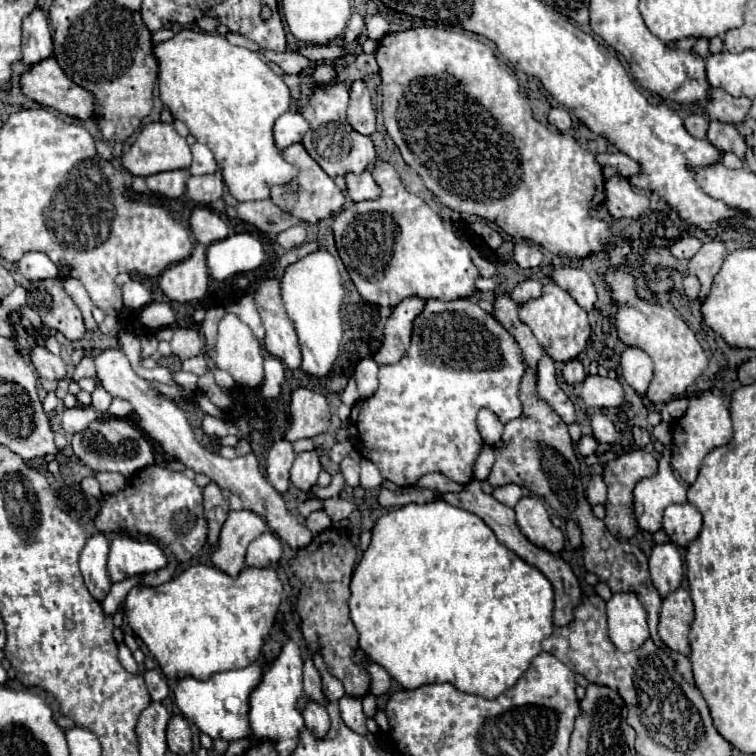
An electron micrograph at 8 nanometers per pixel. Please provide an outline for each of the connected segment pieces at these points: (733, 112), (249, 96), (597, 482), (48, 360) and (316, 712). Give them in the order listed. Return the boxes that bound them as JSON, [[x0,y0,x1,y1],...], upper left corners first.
[[705,87,751,125],[153,29,297,201],[587,475,607,505],[29,347,67,381],[303,701,331,739]]

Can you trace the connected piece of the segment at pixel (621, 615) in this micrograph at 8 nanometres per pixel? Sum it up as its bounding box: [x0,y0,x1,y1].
[607,593,649,651]

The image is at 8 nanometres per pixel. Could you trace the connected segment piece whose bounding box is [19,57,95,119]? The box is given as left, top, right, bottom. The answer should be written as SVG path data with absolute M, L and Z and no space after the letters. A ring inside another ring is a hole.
M47 57L47 59L31 65L29 69L25 69L25 73L21 73L21 77L19 77L19 87L21 87L21 93L27 95L29 99L33 99L45 107L53 107L65 115L71 115L77 119L87 119L87 117L95 115L93 95L87 89L71 83L71 79L67 79L67 75L63 75L61 67L55 63L53 57Z

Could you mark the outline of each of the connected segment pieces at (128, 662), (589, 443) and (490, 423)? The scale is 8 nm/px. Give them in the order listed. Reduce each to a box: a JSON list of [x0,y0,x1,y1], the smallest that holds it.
[[119,643,137,673],[577,437,597,457],[477,409,503,445]]

